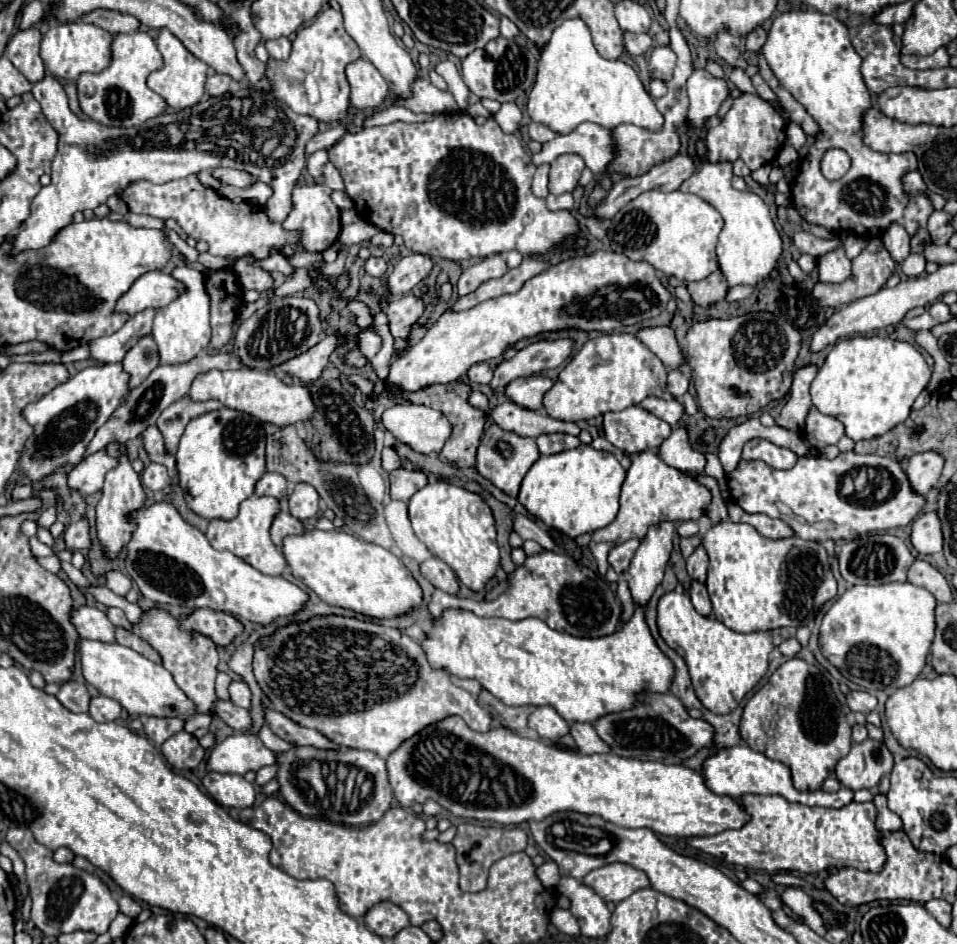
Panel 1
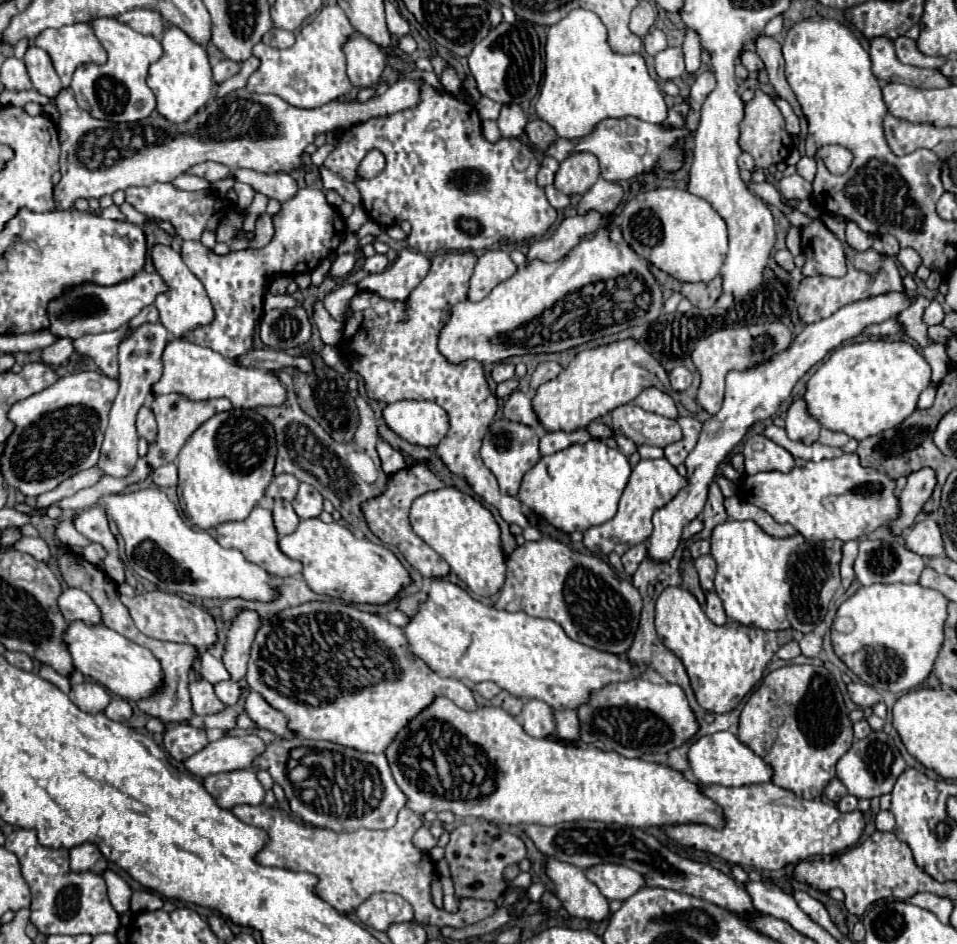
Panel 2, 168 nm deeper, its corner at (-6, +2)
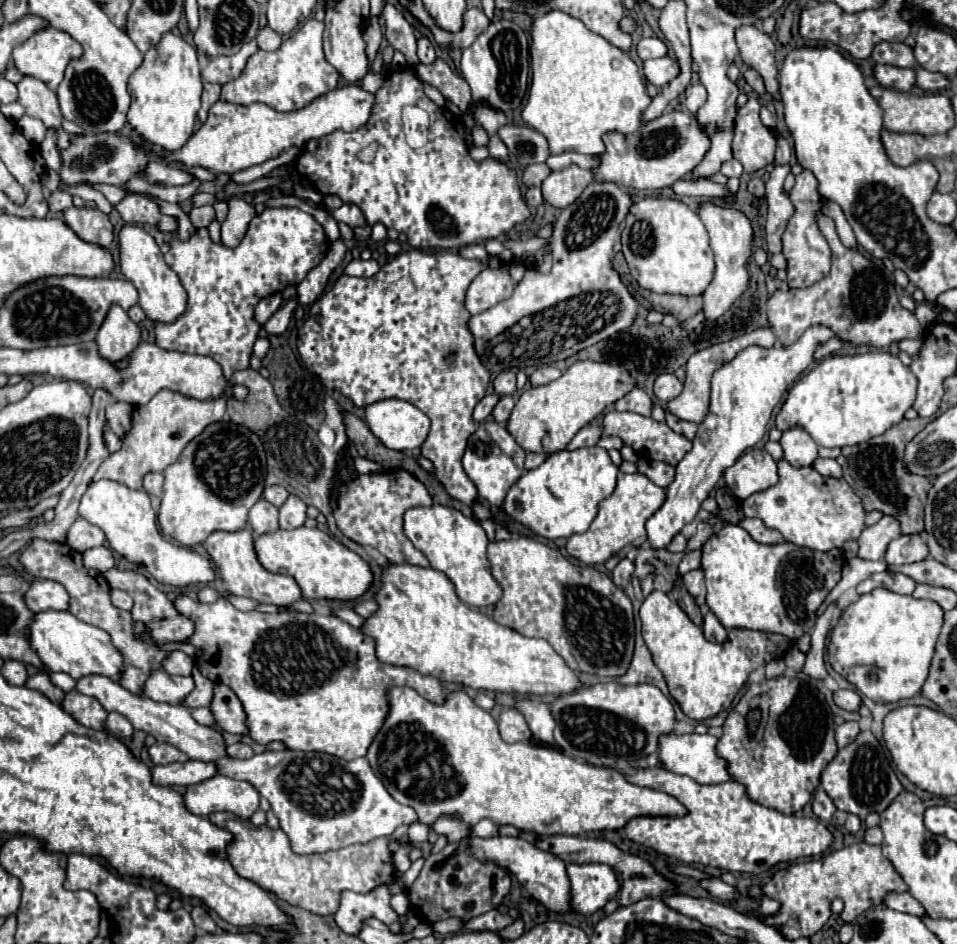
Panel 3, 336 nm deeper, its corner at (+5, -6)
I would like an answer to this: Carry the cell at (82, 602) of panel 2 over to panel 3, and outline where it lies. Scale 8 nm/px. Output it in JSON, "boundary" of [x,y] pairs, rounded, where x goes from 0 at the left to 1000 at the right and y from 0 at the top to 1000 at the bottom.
{"boundary":[[[36,613],[27,628],[27,641],[36,649],[44,649],[44,647],[52,647],[52,645],[71,647],[73,630],[63,618],[48,615],[48,613]]]}

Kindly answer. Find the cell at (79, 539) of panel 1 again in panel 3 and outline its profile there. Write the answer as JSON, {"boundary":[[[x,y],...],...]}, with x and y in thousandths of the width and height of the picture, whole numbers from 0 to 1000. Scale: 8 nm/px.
{"boundary":[[[82,548],[79,554],[71,560],[71,577],[77,584],[88,584],[88,582],[96,582],[96,579],[104,579],[111,575],[109,563],[96,554],[92,554],[90,550]]]}

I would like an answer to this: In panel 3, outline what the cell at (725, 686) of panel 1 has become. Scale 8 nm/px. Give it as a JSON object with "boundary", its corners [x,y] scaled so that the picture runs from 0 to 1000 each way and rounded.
{"boundary":[[[681,626],[673,635],[669,643],[669,656],[671,675],[683,696],[685,707],[694,713],[700,736],[708,743],[715,757],[727,764],[742,762],[761,751],[767,736],[775,730],[788,709],[817,696],[828,685],[828,679],[819,673],[782,666],[765,666],[757,683],[744,681],[736,675],[734,666],[719,656],[708,639],[692,626]]]}

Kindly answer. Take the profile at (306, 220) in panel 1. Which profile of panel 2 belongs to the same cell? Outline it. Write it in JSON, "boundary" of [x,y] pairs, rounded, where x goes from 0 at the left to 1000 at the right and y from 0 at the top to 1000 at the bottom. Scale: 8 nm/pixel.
{"boundary":[[[327,198],[312,200],[304,213],[296,215],[294,224],[289,228],[285,228],[285,238],[287,238],[287,249],[285,249],[283,257],[273,264],[252,264],[252,266],[239,266],[237,270],[227,270],[225,266],[210,260],[210,255],[191,255],[189,272],[191,272],[193,281],[200,285],[200,289],[212,300],[212,304],[220,317],[220,323],[225,327],[223,342],[197,351],[195,359],[200,363],[206,363],[210,368],[218,368],[241,382],[248,382],[252,376],[260,374],[264,370],[266,346],[271,344],[273,334],[275,334],[275,313],[277,313],[279,298],[285,296],[287,291],[294,291],[294,289],[302,291],[302,293],[312,291],[312,289],[325,289],[340,272],[344,272],[354,262],[354,257],[361,249],[358,232],[342,215],[340,204],[335,200],[327,200]]]}

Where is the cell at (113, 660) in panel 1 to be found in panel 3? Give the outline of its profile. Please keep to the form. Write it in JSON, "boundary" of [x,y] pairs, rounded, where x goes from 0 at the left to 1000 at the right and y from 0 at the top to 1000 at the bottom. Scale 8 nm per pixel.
{"boundary":[[[71,647],[40,649],[36,654],[36,660],[31,662],[31,683],[52,711],[71,713],[75,719],[84,719],[90,715],[107,715],[117,719],[119,724],[127,721],[130,694],[119,685],[115,673],[111,673],[111,668],[98,662],[86,660]]]}

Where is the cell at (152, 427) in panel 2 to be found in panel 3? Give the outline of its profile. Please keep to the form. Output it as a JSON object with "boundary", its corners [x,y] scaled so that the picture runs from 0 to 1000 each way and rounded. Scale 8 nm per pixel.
{"boundary":[[[115,427],[111,431],[111,446],[113,452],[123,461],[132,463],[138,454],[138,429],[136,427]]]}

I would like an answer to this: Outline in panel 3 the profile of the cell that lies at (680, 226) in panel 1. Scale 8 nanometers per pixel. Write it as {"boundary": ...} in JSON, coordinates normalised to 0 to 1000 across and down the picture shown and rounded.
{"boundary":[[[675,209],[665,213],[650,245],[650,268],[669,304],[683,310],[731,313],[746,291],[746,268],[729,226],[708,211]]]}

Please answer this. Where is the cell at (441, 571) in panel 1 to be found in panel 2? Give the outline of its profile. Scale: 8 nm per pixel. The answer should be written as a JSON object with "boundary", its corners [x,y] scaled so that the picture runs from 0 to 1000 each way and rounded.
{"boundary":[[[436,490],[432,495],[423,495],[411,503],[406,503],[404,516],[398,524],[386,529],[386,533],[381,533],[381,537],[377,537],[377,541],[381,541],[381,552],[383,558],[400,573],[406,577],[413,577],[425,592],[425,596],[429,601],[434,601],[444,613],[452,613],[452,611],[467,611],[469,609],[469,599],[467,594],[455,586],[442,571],[438,571],[429,556],[427,556],[427,537],[429,533],[448,520],[457,520],[461,518],[463,512],[459,510],[459,505],[455,501],[450,501],[450,497],[444,490]]]}

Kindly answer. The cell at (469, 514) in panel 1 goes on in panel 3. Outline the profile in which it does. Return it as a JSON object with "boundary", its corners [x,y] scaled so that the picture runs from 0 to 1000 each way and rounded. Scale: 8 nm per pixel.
{"boundary":[[[451,535],[451,537],[431,537],[422,543],[422,565],[441,584],[456,605],[462,605],[476,622],[476,630],[491,643],[516,641],[525,624],[512,607],[512,594],[508,590],[508,563],[504,556],[491,548],[485,548],[479,539]]]}

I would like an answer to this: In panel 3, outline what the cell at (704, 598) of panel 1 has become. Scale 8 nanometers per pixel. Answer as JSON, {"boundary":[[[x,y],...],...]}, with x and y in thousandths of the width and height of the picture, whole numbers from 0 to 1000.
{"boundary":[[[744,647],[736,651],[734,666],[736,666],[736,673],[740,679],[748,679],[748,681],[759,679],[759,666],[752,662],[752,658],[748,656],[748,651]]]}

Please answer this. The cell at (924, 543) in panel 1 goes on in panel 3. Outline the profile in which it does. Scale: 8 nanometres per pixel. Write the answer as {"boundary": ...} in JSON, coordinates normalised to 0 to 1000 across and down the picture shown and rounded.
{"boundary":[[[943,567],[928,577],[926,596],[945,599],[966,594],[970,590],[970,577],[963,567]]]}

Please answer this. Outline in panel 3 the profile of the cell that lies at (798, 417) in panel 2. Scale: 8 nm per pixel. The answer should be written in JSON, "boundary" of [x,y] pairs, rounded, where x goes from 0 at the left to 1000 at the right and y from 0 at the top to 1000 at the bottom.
{"boundary":[[[828,452],[817,459],[815,471],[819,476],[819,486],[830,495],[848,493],[855,484],[855,471],[851,465],[836,452]]]}

